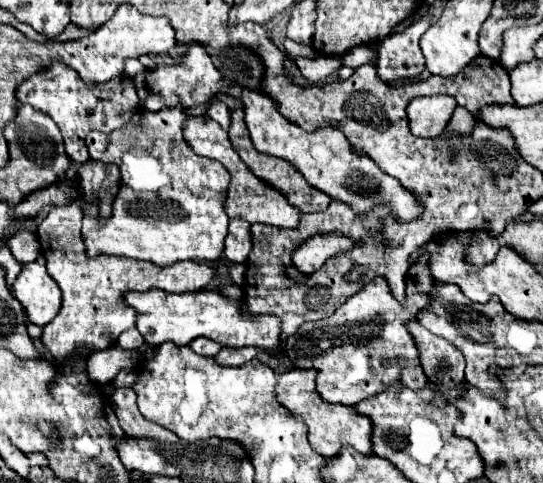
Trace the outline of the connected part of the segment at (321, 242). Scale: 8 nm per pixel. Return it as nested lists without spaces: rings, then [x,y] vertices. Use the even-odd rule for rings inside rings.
[[[330,232],[328,236],[310,236],[308,240],[304,240],[304,244],[300,244],[300,248],[296,248],[296,252],[292,252],[292,266],[302,274],[312,274],[328,258],[340,252],[348,252],[352,244],[360,244],[360,240],[354,240],[344,232]]]

